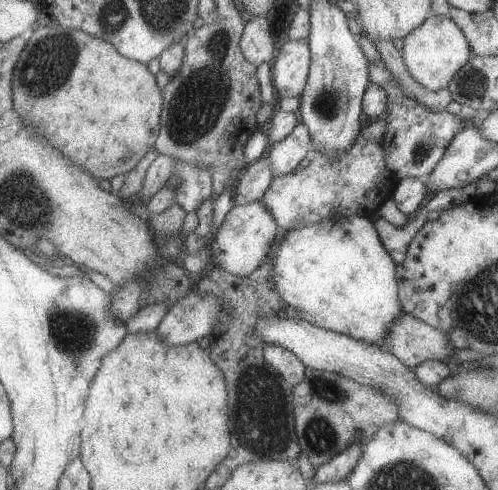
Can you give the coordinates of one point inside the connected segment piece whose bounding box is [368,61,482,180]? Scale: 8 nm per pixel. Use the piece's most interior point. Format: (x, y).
(416, 138)

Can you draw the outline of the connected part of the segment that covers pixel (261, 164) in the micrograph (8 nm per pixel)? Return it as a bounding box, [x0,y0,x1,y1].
[232,154,275,205]

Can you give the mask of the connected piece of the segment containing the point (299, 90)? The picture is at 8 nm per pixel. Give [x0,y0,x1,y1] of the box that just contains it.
[272,39,311,98]

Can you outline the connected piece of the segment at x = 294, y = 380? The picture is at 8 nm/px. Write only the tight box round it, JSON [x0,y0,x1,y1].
[264,344,307,386]

